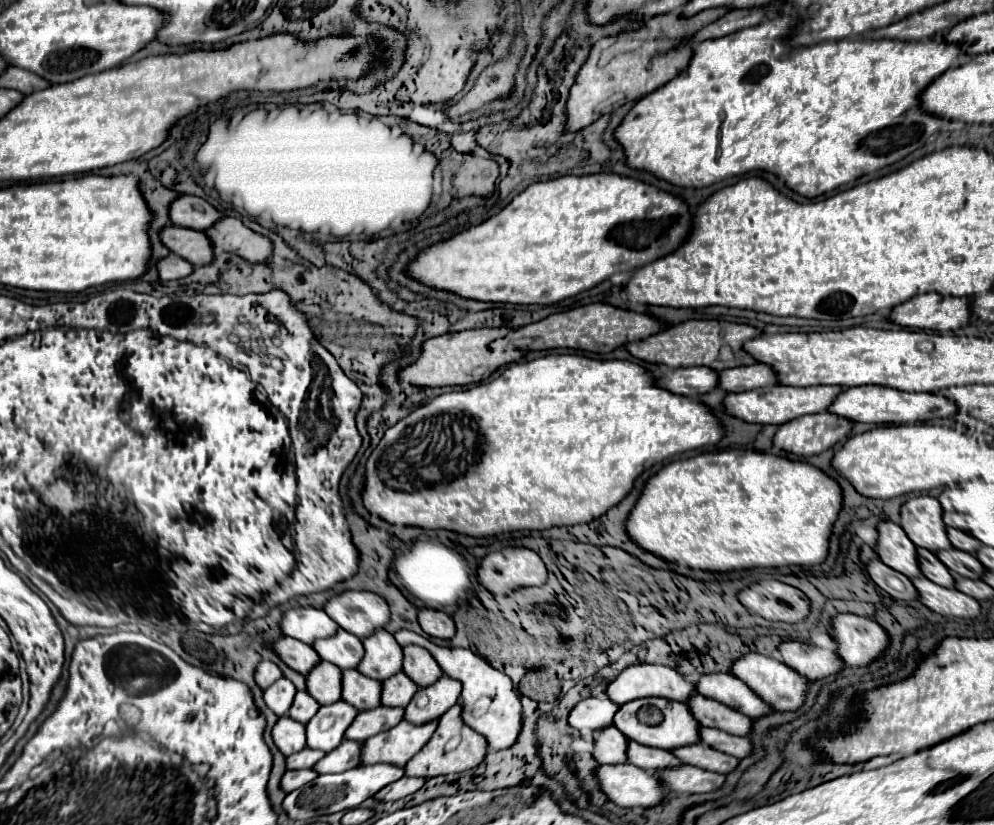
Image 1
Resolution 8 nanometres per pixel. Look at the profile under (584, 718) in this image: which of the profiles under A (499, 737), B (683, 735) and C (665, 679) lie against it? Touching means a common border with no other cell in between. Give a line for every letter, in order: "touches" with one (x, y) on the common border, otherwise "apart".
A: apart
B: touches (613, 715)
C: touches (611, 700)

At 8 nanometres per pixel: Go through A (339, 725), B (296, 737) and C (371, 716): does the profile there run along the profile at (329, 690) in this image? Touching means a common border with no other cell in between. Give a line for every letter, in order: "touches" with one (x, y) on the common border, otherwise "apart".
A: touches (330, 703)
B: apart
C: apart

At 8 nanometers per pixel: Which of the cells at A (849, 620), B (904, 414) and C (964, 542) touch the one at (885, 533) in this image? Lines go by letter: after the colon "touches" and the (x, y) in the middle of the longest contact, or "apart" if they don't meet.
A: apart
B: apart
C: apart

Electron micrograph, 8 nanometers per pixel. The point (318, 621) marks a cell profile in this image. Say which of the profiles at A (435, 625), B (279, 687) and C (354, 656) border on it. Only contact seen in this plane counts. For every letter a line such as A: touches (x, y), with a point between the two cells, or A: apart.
A: apart
B: apart
C: touches (325, 637)

